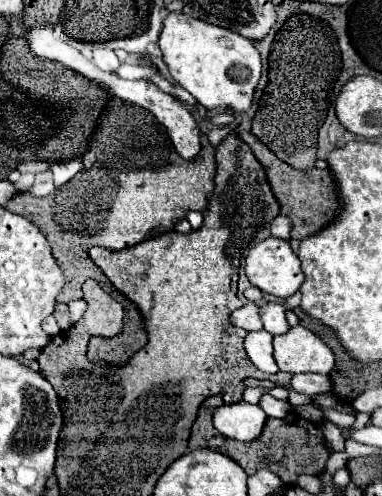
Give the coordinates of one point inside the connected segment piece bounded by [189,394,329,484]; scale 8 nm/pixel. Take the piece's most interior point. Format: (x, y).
(291, 446)

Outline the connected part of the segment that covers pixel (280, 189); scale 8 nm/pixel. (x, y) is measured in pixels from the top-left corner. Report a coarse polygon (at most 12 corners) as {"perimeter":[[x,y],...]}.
{"perimeter":[[247,130],[291,238],[337,214],[331,172],[297,170]]}

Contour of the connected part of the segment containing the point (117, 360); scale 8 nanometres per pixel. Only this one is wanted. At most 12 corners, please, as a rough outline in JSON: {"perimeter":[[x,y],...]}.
{"perimeter":[[125,306],[125,334],[91,338],[87,358],[95,364],[125,364],[147,342],[143,318]]}

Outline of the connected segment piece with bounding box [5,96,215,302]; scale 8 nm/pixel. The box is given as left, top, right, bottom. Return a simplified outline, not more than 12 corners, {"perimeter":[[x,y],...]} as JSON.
{"perimeter":[[111,96],[83,170],[5,206],[49,240],[59,302],[123,250],[203,210],[215,150]]}

